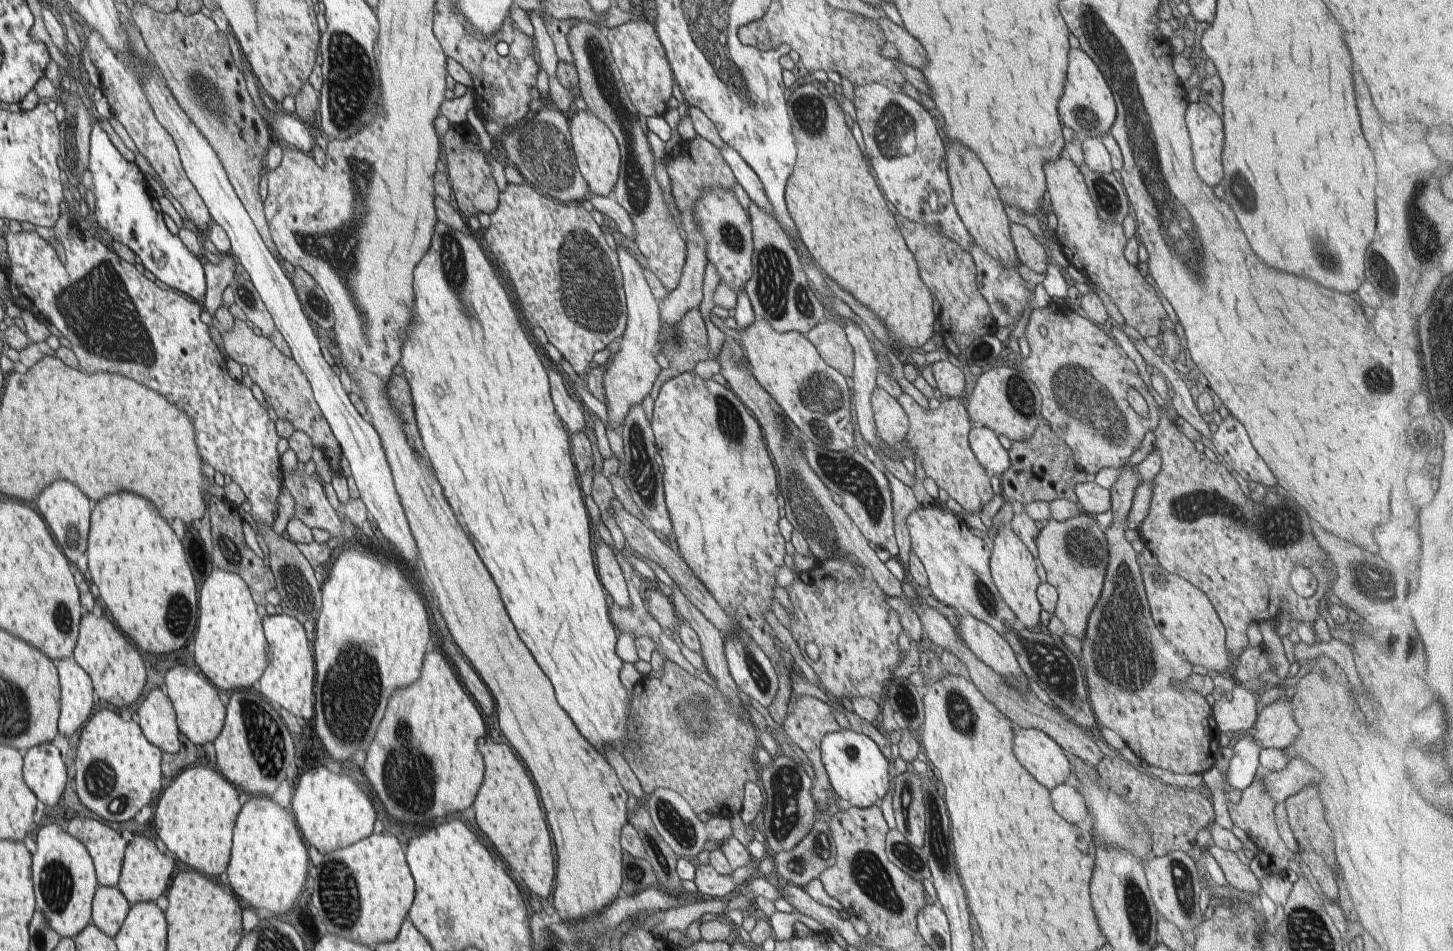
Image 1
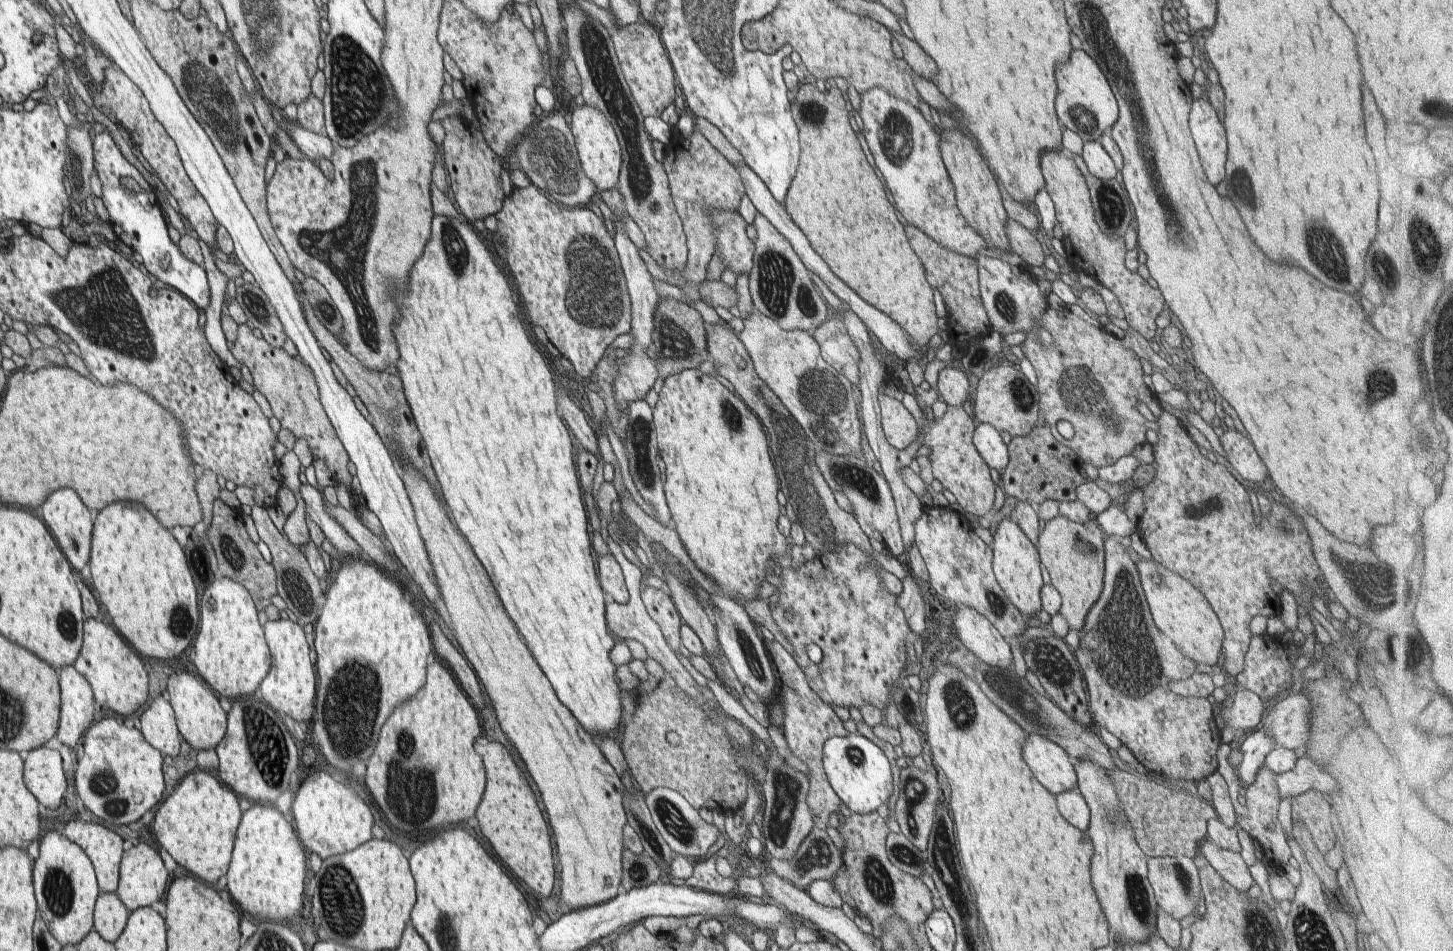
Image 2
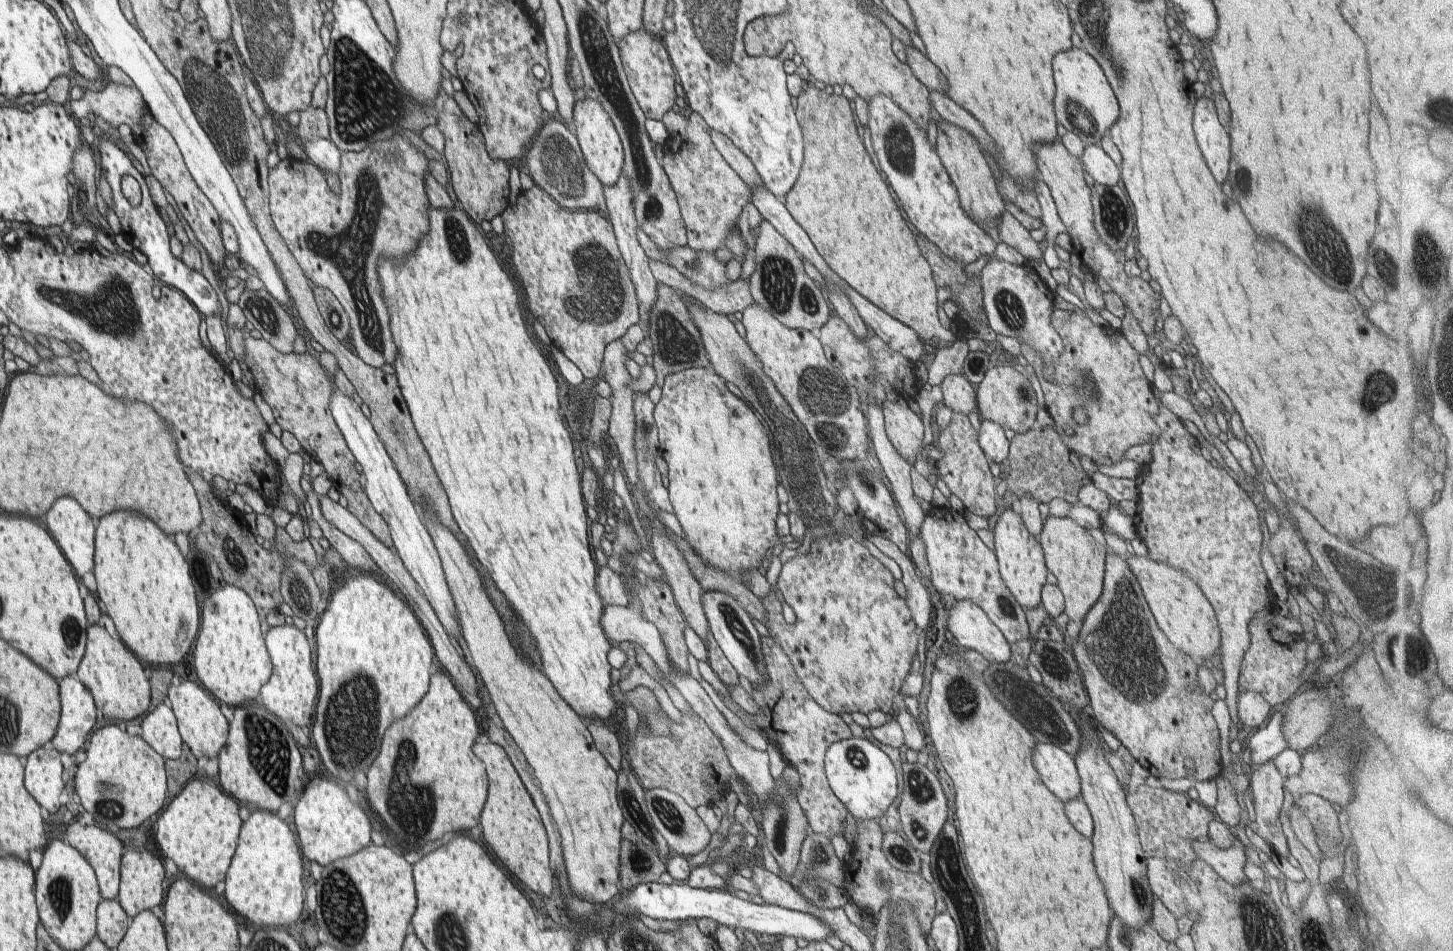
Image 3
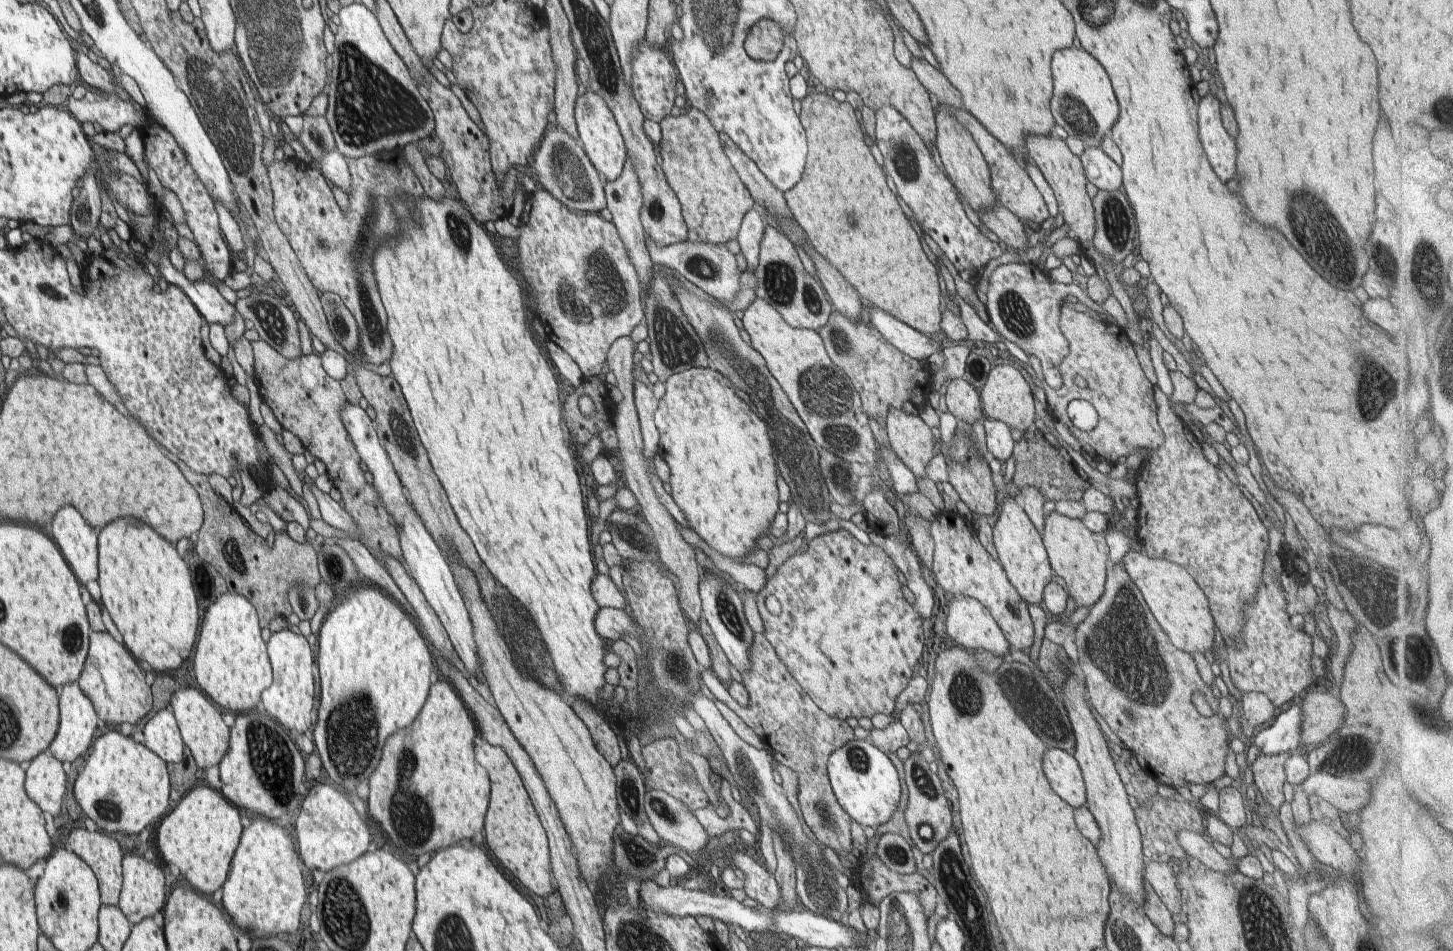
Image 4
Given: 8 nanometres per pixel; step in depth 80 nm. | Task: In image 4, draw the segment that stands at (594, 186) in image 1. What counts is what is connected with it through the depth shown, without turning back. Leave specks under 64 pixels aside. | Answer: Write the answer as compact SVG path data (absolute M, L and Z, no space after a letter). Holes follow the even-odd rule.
M587 89L584 94L577 96L577 101L575 102L575 121L580 143L585 148L588 158L596 167L602 179L604 181L616 180L622 174L628 154L625 140L614 118L614 113L610 110L606 101L592 89Z

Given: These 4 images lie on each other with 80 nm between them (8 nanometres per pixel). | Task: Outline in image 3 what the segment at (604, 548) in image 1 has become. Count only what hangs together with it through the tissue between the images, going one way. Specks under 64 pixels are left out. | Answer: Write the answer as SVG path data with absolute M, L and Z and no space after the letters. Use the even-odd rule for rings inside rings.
M607 566L600 567L600 570L598 570L595 589L600 595L604 606L620 605L625 607L630 603L625 574L620 576L620 574L616 574Z

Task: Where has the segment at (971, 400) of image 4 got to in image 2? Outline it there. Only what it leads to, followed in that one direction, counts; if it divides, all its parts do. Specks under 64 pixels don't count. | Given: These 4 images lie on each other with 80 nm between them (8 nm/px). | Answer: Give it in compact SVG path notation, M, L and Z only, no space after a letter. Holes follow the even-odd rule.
M952 366L945 368L939 374L937 387L942 400L947 405L968 408L970 384L964 370L958 366L956 368L952 368Z

